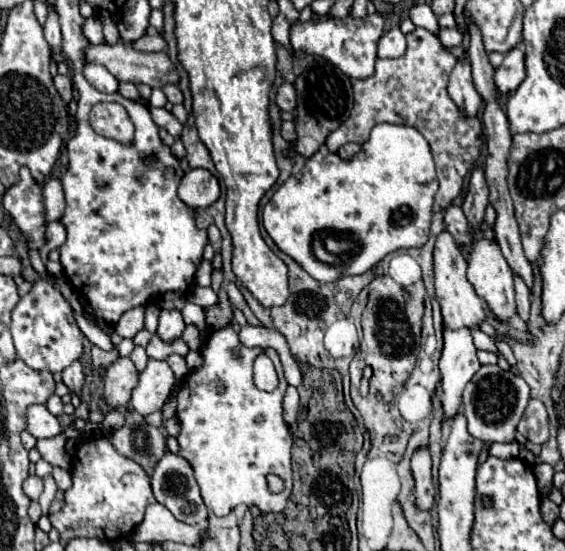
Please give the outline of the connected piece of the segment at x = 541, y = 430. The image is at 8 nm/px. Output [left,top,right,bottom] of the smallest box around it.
[518,399,548,443]

